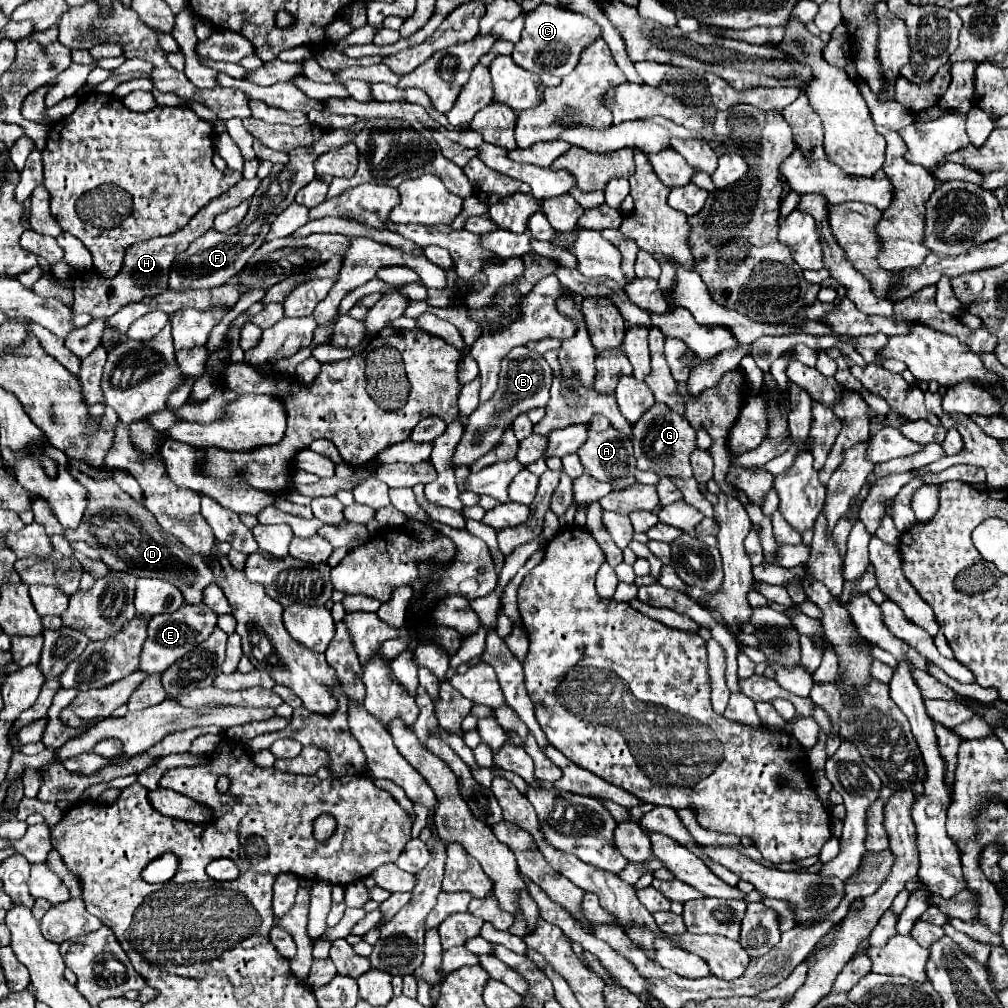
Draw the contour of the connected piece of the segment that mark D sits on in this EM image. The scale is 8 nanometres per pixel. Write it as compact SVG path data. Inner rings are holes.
M67 463L67 471L87 489L89 501L79 529L73 535L65 535L69 541L85 541L95 547L101 559L111 565L113 571L133 573L137 577L165 579L179 587L185 603L203 603L203 591L213 583L213 573L199 555L189 551L171 535L163 533L161 527L157 527L153 515L149 515L149 511L145 511L145 507L127 495L113 479L95 481L93 477L73 469L71 463Z

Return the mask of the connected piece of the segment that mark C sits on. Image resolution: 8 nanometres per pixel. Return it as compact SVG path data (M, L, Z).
M543 3L535 11L527 13L525 29L519 43L515 43L513 59L519 67L527 71L533 71L533 73L551 71L557 77L565 77L577 65L581 51L589 47L593 39L599 39L599 37L601 37L601 27L597 27L597 23L593 23L589 17L567 11L563 7Z

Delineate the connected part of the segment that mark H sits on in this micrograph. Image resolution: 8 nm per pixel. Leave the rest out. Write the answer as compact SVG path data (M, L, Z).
M241 179L235 187L231 187L225 195L213 199L213 203L207 203L187 225L185 229L161 237L161 239L149 239L145 243L135 243L133 247L129 247L129 251L125 251L125 263L121 267L121 271L113 277L113 279L105 279L105 277L97 277L97 273L89 271L83 275L77 275L73 279L73 287L75 287L75 305L73 311L77 313L91 313L95 319L97 317L105 317L109 319L115 311L119 311L121 307L125 307L131 301L141 301L147 297L157 297L159 293L169 289L169 271L171 271L171 263L175 261L175 257L185 251L189 247L191 241L195 241L199 235L207 233L213 227L213 219L231 209L237 207L241 201L253 197L253 193L257 191L259 179Z

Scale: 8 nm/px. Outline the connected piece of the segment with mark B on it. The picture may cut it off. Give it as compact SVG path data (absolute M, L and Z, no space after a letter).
M515 347L511 349L505 359L501 361L501 373L499 373L499 387L495 395L487 403L479 403L479 407L469 415L469 421L463 429L463 437L455 447L455 455L451 461L451 467L471 465L479 457L487 455L497 443L501 443L501 437L505 429L515 421L517 415L527 413L535 407L545 407L549 401L549 387L553 381L553 371L543 359L543 355L527 349L527 347Z

